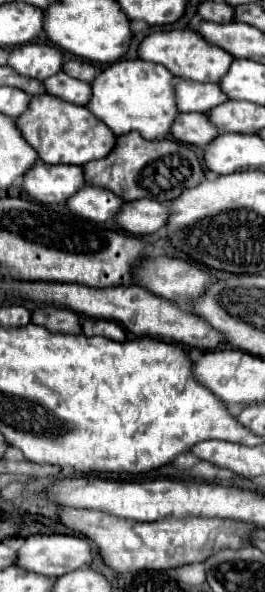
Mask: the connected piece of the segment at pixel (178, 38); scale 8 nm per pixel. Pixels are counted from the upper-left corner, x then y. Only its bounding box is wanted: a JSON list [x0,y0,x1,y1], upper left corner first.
[138,28,234,82]

